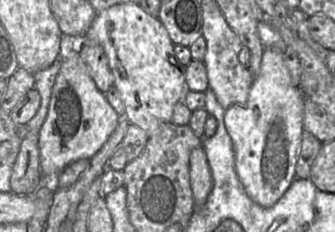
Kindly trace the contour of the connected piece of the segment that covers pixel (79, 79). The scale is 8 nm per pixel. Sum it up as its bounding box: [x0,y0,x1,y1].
[38,34,121,178]

